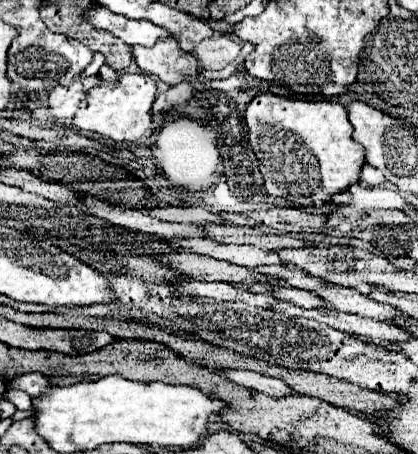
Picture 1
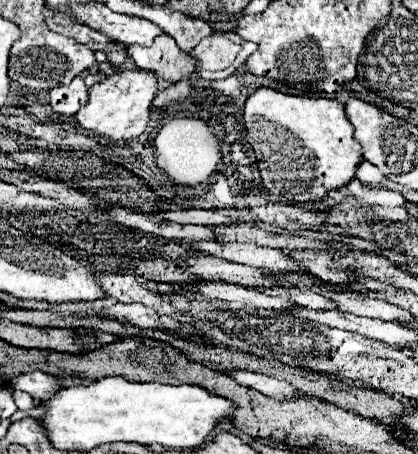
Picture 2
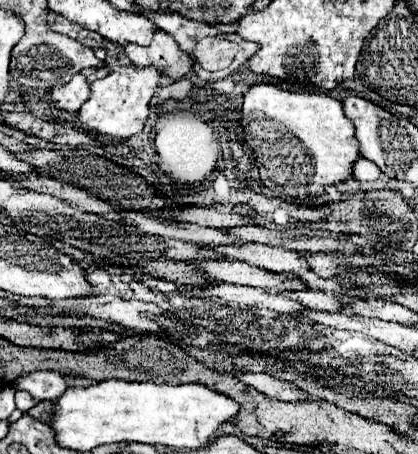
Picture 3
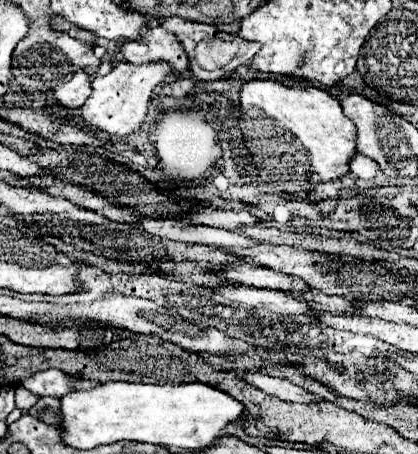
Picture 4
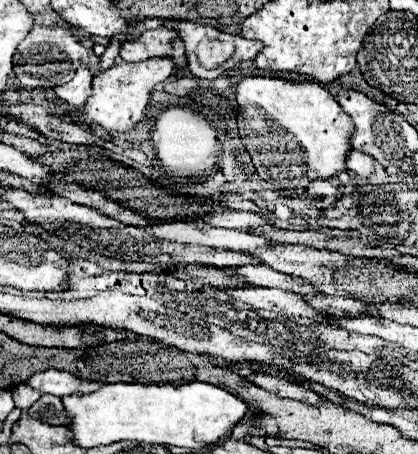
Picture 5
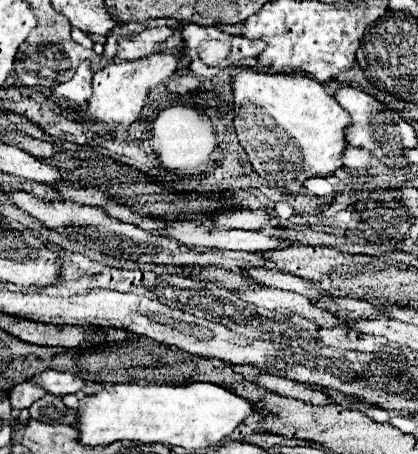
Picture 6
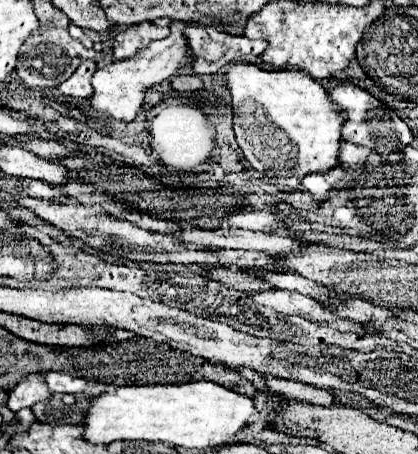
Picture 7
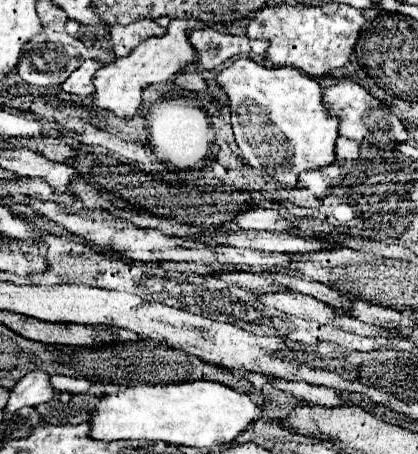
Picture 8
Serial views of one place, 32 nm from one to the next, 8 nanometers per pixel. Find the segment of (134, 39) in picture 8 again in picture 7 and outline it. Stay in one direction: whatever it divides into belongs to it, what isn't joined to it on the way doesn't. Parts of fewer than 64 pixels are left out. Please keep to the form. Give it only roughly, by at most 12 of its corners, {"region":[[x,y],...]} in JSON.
{"region":[[154,22],[114,28],[114,58],[134,56],[168,30]]}

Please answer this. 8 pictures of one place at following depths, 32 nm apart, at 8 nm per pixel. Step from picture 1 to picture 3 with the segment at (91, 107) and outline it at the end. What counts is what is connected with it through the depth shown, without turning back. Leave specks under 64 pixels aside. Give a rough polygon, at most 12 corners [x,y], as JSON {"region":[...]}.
{"region":[[118,66],[94,80],[84,128],[130,138],[164,72]]}

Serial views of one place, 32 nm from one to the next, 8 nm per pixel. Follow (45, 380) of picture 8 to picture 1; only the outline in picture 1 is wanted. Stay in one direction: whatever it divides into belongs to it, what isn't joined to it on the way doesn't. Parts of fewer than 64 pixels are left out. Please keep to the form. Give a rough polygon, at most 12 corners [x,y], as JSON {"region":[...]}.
{"region":[[8,390],[8,400],[18,410],[30,410],[32,398],[20,390]]}

